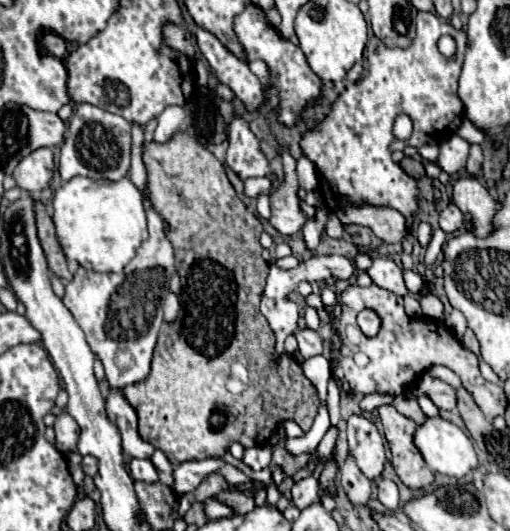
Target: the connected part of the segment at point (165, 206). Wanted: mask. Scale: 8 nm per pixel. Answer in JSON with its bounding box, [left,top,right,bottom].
[122,130,320,466]

